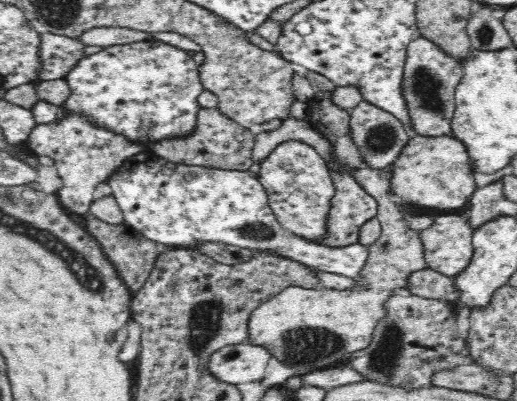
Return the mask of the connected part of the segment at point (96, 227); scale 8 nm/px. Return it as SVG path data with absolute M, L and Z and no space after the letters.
M89 214L84 216L84 222L87 232L89 232L94 239L97 239L105 256L113 263L118 277L131 291L137 292L149 279L149 274L151 274L153 270L155 259L157 259L163 251L173 249L173 247L169 247L168 245L146 239L141 233L135 232L133 228L127 226L125 223L107 224Z

